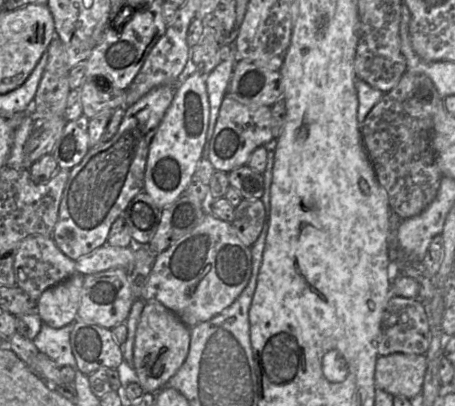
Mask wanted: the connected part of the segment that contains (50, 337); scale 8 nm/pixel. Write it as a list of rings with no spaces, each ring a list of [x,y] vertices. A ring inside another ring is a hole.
[[[42,323],[42,329],[33,340],[35,347],[52,359],[59,368],[70,366],[77,369],[76,360],[71,348],[71,333],[74,324],[54,329]]]

